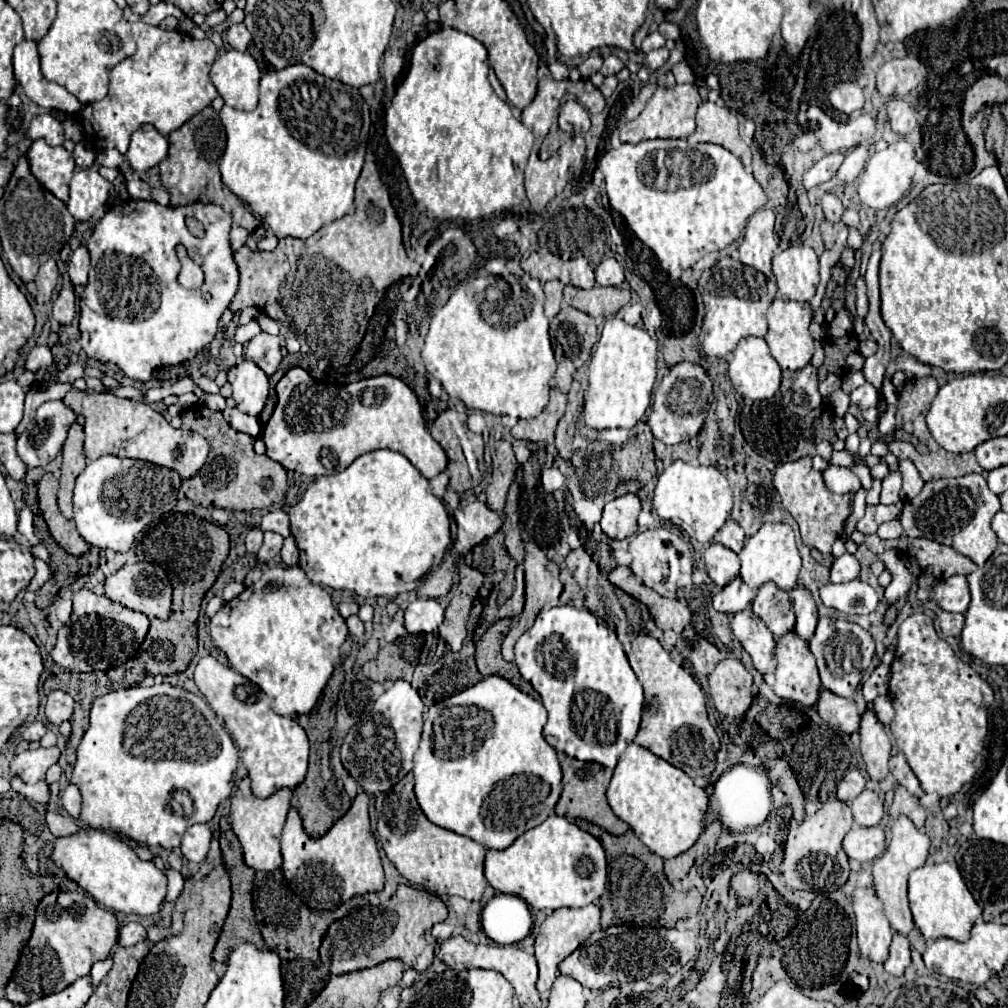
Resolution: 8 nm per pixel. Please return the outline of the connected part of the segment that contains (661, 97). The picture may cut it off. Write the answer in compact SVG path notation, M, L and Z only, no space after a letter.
M676 84L674 88L660 86L654 92L654 96L648 100L642 114L636 120L620 126L620 140L638 144L650 138L688 138L696 130L694 116L698 106L700 106L700 94L694 88L694 84Z

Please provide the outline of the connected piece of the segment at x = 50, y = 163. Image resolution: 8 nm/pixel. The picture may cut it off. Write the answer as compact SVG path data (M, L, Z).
M34 140L28 150L32 174L62 202L68 200L68 184L74 174L74 158L64 146L48 146L44 140Z

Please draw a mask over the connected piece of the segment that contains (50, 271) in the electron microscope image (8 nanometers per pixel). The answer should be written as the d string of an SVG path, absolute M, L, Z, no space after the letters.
M50 258L46 260L42 266L40 266L40 272L36 276L36 286L38 286L38 296L36 296L36 302L40 304L46 304L50 302L52 298L52 292L58 284L58 268L56 268L56 262Z

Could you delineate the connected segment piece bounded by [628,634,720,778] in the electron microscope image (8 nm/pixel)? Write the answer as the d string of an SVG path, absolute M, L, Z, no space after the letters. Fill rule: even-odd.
M638 634L632 640L628 662L644 686L644 712L634 742L648 748L672 766L684 770L690 778L710 776L716 768L720 740L708 722L700 684L692 678L690 672L686 672L683 666L670 658L670 654L656 638L648 634Z

